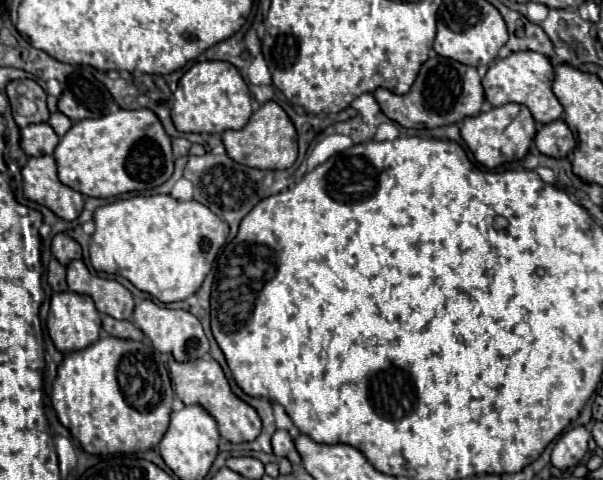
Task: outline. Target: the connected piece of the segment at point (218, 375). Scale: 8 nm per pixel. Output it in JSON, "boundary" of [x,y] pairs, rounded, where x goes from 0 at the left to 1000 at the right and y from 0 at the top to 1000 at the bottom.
{"boundary":[[[335,746],[328,754],[289,754],[282,750],[282,788],[289,796],[289,817],[292,825],[308,842],[308,846],[335,846],[362,883],[362,900],[368,913],[378,921],[398,925],[398,921],[418,921],[431,908],[434,879],[431,867],[418,846],[391,829],[378,804],[378,792],[365,767],[365,758],[352,746]]]}

